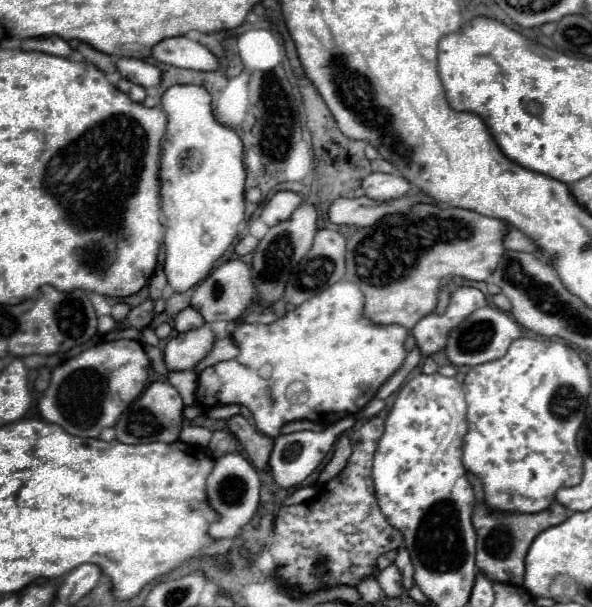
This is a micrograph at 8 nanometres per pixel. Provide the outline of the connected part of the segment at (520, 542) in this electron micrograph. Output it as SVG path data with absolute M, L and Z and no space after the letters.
M466 474L474 494L476 494L476 508L472 514L472 524L476 528L476 566L480 572L490 580L490 582L504 582L504 584L514 584L522 586L524 582L524 558L528 554L530 544L534 538L544 532L550 526L556 526L568 518L568 510L554 502L548 510L538 512L538 514L500 514L500 512L490 512L482 500L482 484L474 474Z

